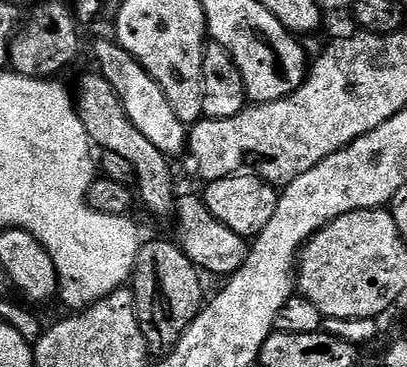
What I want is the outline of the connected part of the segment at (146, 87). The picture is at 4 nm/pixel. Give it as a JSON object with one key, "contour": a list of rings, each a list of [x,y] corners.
{"contour":[[[114,40],[99,41],[95,45],[95,61],[100,65],[96,66],[101,70],[104,79],[111,84],[113,91],[117,91],[129,119],[133,119],[133,127],[137,127],[137,131],[141,131],[141,135],[145,135],[145,139],[149,139],[149,143],[157,147],[157,151],[174,155],[188,148],[188,126],[177,119],[159,84],[143,70],[141,63],[137,63],[133,55],[129,55],[129,51],[122,49]]]}

